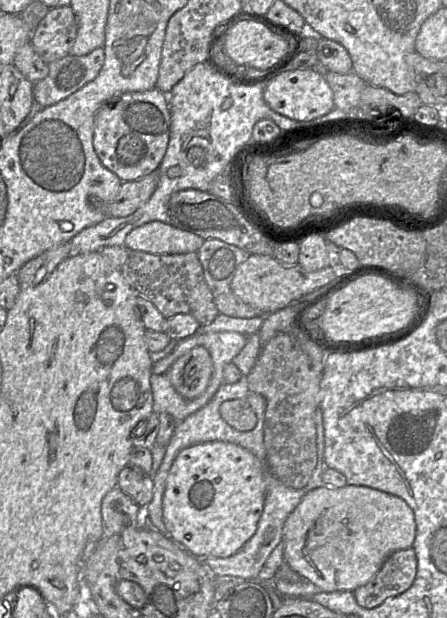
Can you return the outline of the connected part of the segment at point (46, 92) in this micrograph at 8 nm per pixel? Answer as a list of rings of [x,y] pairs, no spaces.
[[[103,47],[82,56],[67,55],[48,64],[48,75],[33,85],[34,100],[43,108],[58,103],[96,78],[105,60]]]

